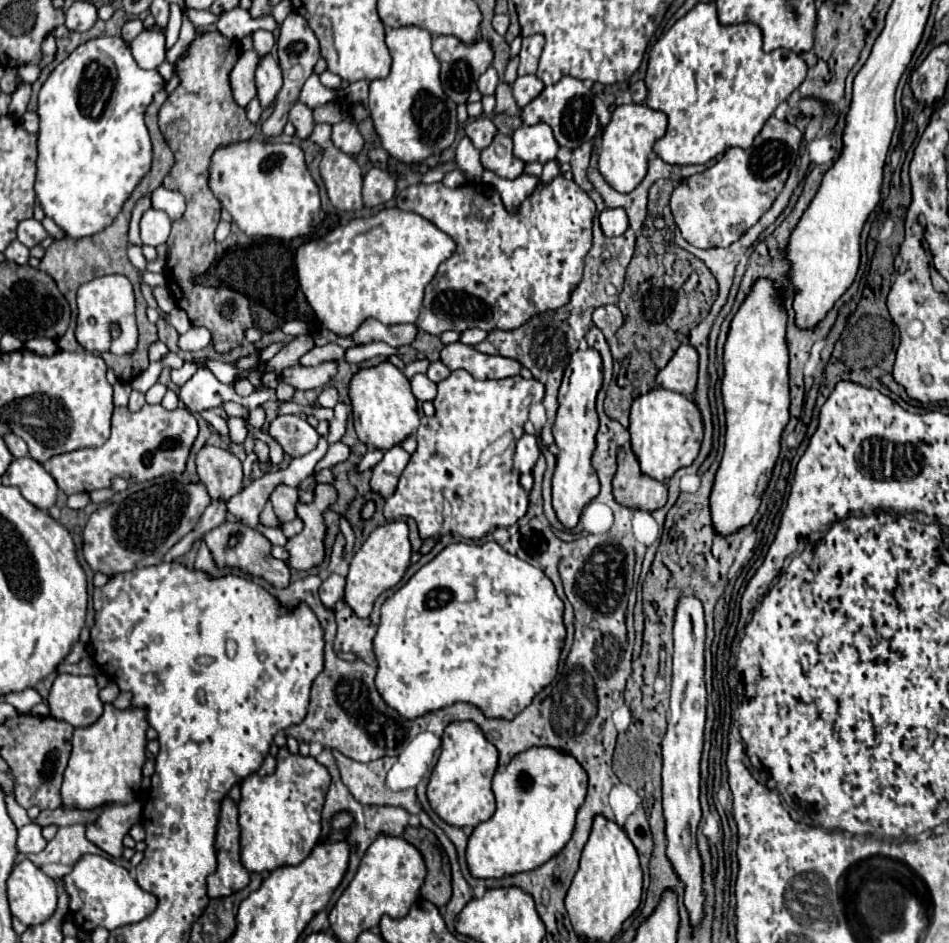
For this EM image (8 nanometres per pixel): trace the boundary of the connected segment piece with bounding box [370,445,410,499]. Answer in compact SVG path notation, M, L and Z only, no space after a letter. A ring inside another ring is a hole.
M392 447L384 453L384 459L372 469L372 479L370 479L370 489L384 499L390 497L398 485L398 479L408 463L410 455L400 447Z

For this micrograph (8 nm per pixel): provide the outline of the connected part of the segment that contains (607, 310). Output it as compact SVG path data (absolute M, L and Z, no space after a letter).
M602 305L594 311L592 321L606 337L612 337L622 325L622 313L620 313L618 305Z

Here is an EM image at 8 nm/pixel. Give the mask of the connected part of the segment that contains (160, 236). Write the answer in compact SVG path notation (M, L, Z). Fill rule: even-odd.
M148 209L140 221L140 235L144 245L162 245L170 235L170 219L164 211Z

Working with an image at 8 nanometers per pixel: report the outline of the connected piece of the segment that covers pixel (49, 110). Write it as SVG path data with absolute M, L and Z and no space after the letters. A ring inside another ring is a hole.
M100 37L100 39L92 39L88 43L82 43L68 59L64 59L46 79L46 83L40 89L38 95L38 117L40 117L40 131L38 131L38 173L36 173L36 199L42 207L42 211L46 213L46 217L50 217L68 237L72 239L82 239L82 237L92 237L94 233L100 233L102 229L106 229L114 217L118 217L118 213L122 211L122 205L126 203L126 199L130 197L130 193L140 185L142 177L150 171L152 165L152 141L144 123L144 113L146 107L150 105L152 97L156 91L160 91L164 87L164 79L156 69L142 69L138 67L138 63L134 61L130 47L126 41L122 41L120 37Z

